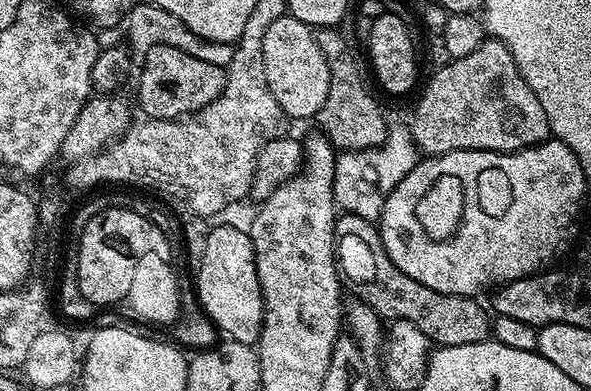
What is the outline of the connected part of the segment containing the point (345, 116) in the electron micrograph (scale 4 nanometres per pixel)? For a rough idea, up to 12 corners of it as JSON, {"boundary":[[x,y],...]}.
{"boundary":[[315,32],[328,59],[317,128],[338,151],[374,149],[388,124],[346,37]]}

